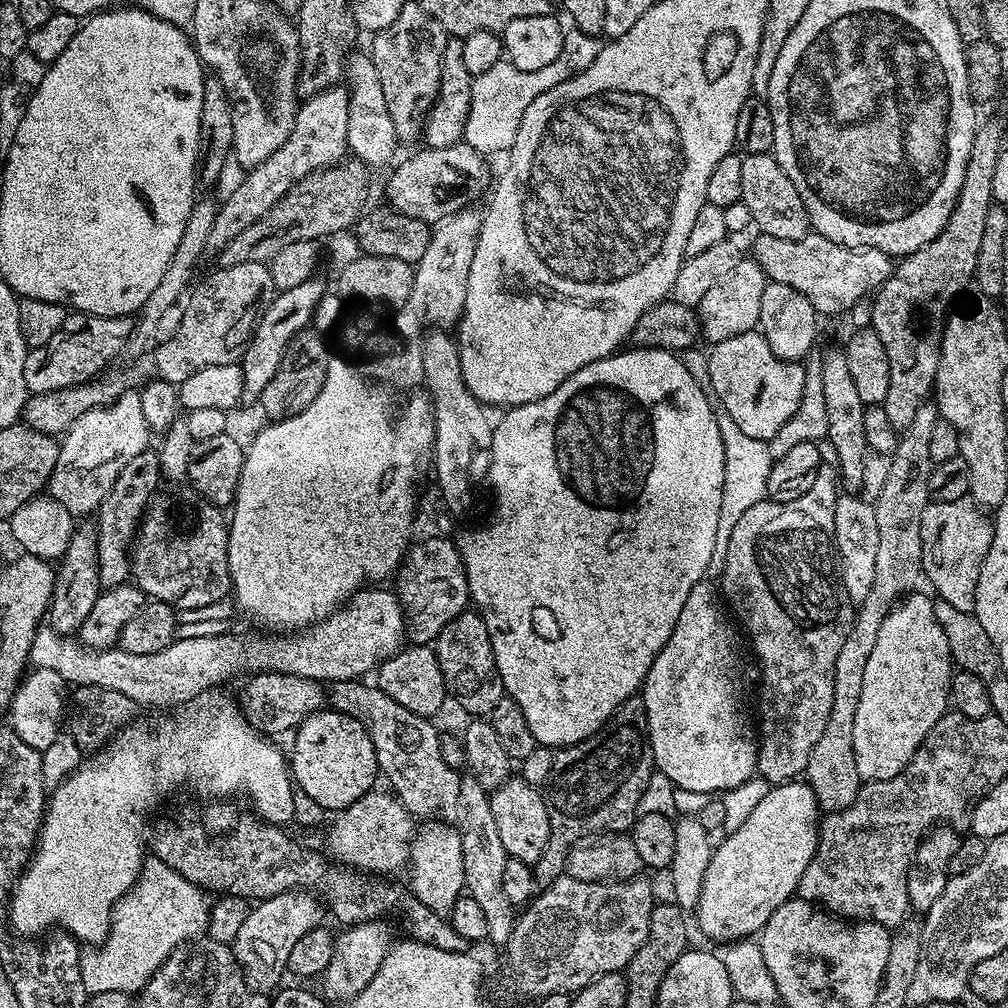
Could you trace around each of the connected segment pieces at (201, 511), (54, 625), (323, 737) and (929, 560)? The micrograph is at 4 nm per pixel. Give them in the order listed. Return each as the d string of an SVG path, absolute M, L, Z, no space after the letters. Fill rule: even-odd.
M191 486L181 488L184 488L181 492L168 492L165 496L157 495L145 508L144 518L139 521L136 539L130 548L130 576L145 597L152 600L161 600L163 604L169 604L170 607L177 610L183 610L183 608L208 608L211 604L218 603L224 595L227 597L232 590L230 566L228 565L228 524L226 523L225 513L209 502L205 496L199 496L195 488Z
M81 523L75 529L70 544L66 547L64 556L55 565L54 571L56 577L52 601L46 613L48 626L63 636L77 635L102 591L96 569L96 529L91 523Z
M321 710L307 716L300 727L295 729L296 741L292 744L292 756L290 752L290 775L295 787L299 791L310 794L318 806L325 810L341 810L350 807L363 795L373 791L377 787L378 769L376 767L376 755L374 754L374 742L370 742L370 734L362 726L360 720L348 716L345 712L335 710Z
M970 498L949 504L929 502L922 514L922 576L932 583L931 591L939 599L950 602L954 610L972 612L975 609L978 574L982 574L982 562L986 562L986 554L990 550L992 525L989 513Z

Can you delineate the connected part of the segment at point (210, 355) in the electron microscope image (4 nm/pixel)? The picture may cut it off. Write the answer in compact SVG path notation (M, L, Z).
M242 262L242 266L229 268L217 267L200 285L197 283L191 289L186 303L183 305L182 326L166 342L156 344L147 357L151 375L157 380L165 380L174 385L180 385L183 380L190 378L190 374L198 374L198 370L206 370L206 366L222 366L223 364L237 363L243 357L244 346L256 329L256 322L261 312L272 303L274 289L270 270L267 263Z

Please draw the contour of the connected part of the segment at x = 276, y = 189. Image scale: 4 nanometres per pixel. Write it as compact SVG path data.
M333 86L307 97L297 107L290 138L282 142L282 146L278 146L278 150L274 150L274 154L270 154L270 158L266 158L257 168L247 169L238 190L219 205L214 226L210 230L209 249L225 248L230 238L238 238L242 230L254 226L254 222L261 220L302 178L306 178L317 168L328 168L345 159L348 152L347 117L347 87Z

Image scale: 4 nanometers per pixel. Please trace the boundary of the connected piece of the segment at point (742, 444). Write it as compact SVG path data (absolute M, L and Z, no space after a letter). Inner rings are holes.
M717 415L718 430L722 434L724 447L724 461L726 470L722 478L722 510L718 510L718 535L714 537L714 554L710 554L710 566L707 579L719 581L726 566L726 550L730 550L730 530L734 530L734 522L750 510L750 506L758 506L758 502L765 500L768 494L768 479L772 469L772 455L768 449L767 440L750 438L750 434L742 431L734 422L734 418Z

